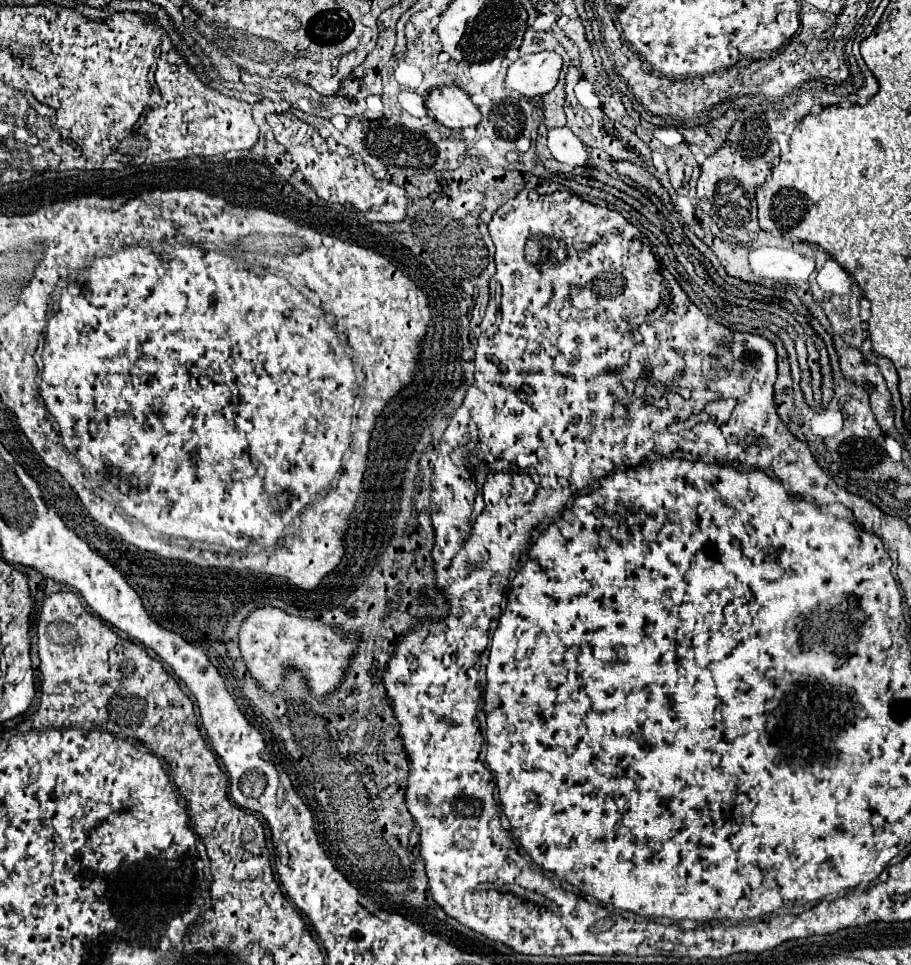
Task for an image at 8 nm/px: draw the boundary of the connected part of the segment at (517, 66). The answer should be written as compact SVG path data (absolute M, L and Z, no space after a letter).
M556 52L522 56L510 64L506 74L506 88L526 98L538 98L548 94L556 86L560 70L562 58Z

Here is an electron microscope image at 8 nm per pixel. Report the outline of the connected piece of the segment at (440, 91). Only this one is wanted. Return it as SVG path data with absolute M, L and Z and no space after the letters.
M456 86L434 88L426 100L428 112L446 128L466 128L480 122L480 112L470 96Z

